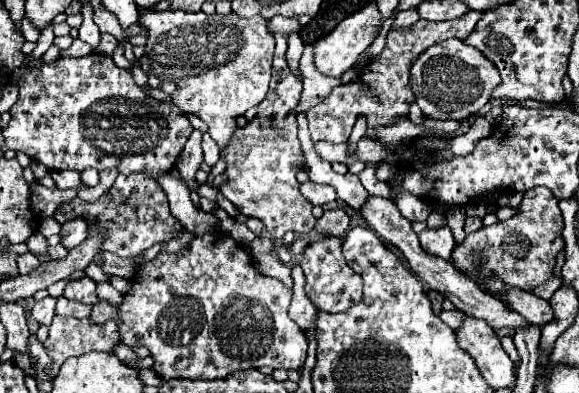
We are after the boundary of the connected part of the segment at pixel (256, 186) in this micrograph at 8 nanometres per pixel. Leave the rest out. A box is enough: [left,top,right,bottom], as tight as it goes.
[221,16,315,238]

